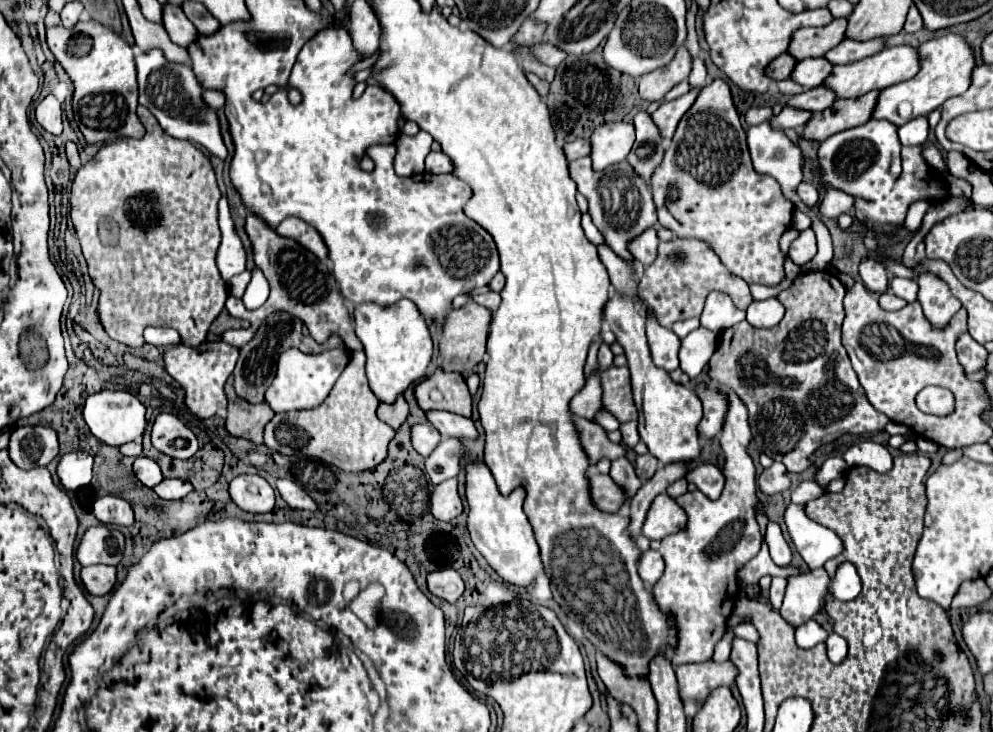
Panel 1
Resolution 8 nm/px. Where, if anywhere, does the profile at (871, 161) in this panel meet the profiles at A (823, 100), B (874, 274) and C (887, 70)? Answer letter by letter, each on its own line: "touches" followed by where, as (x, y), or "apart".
A: apart
B: apart
C: apart

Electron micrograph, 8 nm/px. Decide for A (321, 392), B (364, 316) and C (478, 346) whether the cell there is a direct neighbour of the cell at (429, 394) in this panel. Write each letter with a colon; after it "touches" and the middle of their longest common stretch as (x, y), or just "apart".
A: apart
B: touches (420, 380)
C: touches (453, 371)

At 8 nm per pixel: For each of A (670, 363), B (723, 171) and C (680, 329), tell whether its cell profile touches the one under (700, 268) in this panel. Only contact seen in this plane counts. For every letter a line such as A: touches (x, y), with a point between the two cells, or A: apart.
A: touches (656, 318)
B: touches (716, 255)
C: touches (683, 319)

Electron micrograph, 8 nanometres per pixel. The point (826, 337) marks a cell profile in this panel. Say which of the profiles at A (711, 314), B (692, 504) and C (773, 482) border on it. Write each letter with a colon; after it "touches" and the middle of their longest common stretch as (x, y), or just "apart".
A: touches (731, 325)
B: touches (739, 398)
C: touches (784, 466)

